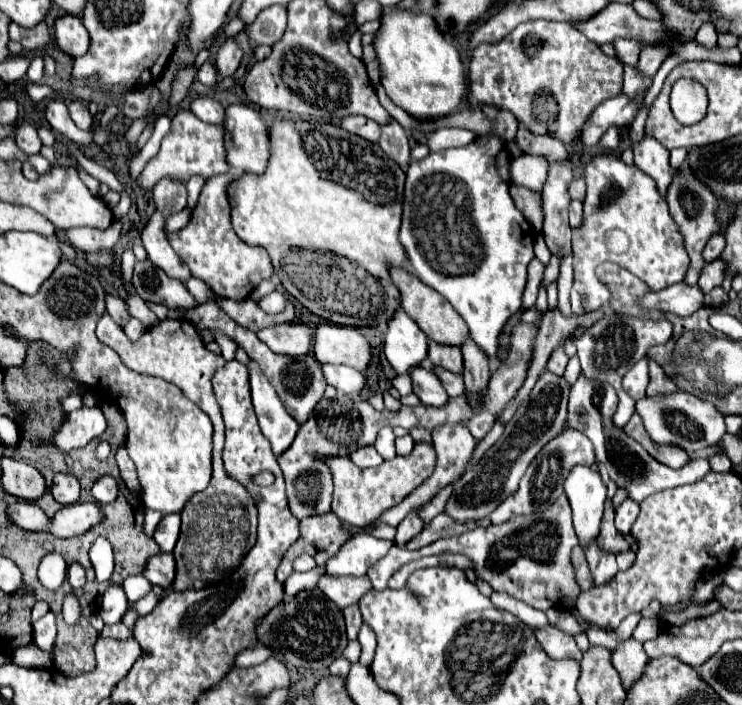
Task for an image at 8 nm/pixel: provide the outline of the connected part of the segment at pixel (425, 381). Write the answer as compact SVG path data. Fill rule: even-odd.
M417 366L415 370L411 370L411 380L413 380L413 392L419 396L419 400L425 406L441 408L447 404L449 396L445 388L441 386L441 382L437 380L437 376L429 368Z

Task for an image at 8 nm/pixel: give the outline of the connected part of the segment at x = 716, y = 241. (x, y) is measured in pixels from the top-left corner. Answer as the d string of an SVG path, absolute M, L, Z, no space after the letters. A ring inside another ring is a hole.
M715 234L715 236L707 242L707 246L705 246L705 250L703 250L703 258L705 258L707 262L713 262L715 258L721 256L723 246L725 246L725 238L723 238L723 234Z

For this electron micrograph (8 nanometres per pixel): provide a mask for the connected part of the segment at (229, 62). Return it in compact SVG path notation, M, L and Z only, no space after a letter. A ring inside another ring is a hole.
M227 38L225 44L221 44L221 48L217 52L215 68L217 68L219 76L223 76L223 78L233 76L235 70L239 68L241 58L243 58L243 52L239 50L239 46L233 42L233 38Z

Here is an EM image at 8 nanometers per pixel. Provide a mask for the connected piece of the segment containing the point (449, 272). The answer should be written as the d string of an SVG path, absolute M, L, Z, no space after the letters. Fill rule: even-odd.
M479 136L473 142L449 148L437 154L429 154L419 162L411 162L405 182L403 202L403 224L399 238L407 252L411 272L445 296L453 308L461 314L471 330L471 338L485 352L489 360L497 358L499 334L507 320L521 310L521 294L527 282L527 266L535 258L533 242L535 230L517 210L509 186L511 160L505 152L499 136Z

